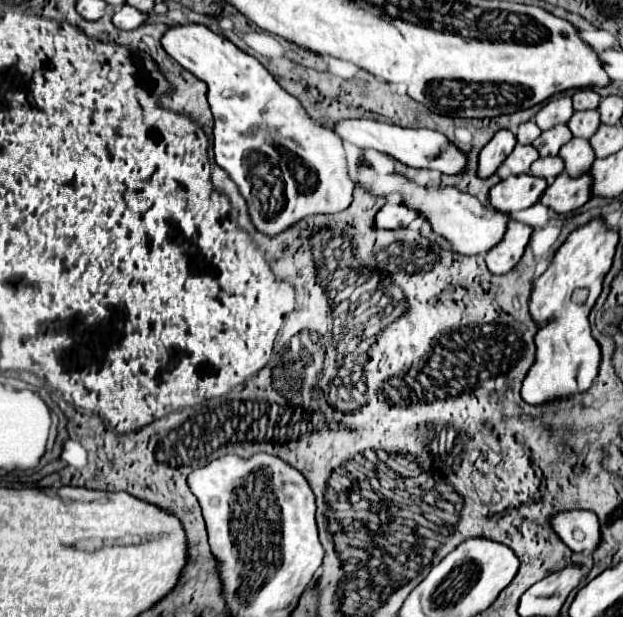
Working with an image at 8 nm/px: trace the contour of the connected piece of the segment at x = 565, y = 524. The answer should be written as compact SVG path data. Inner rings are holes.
M564 511L550 521L572 551L594 551L600 545L600 523L592 511Z

